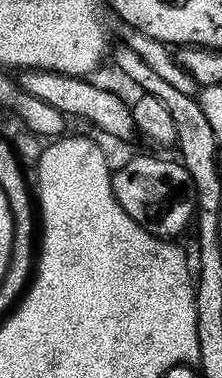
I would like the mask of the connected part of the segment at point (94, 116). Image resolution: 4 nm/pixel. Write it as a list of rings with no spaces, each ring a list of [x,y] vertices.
[[[24,69],[19,72],[18,82],[21,91],[30,93],[30,97],[38,97],[38,101],[46,101],[46,105],[54,105],[66,117],[81,115],[89,119],[100,131],[113,135],[116,139],[128,139],[137,134],[137,129],[132,116],[132,108],[127,102],[125,104],[112,91],[104,87],[95,87],[88,83],[87,78],[79,75],[63,75],[57,71],[34,71]]]

